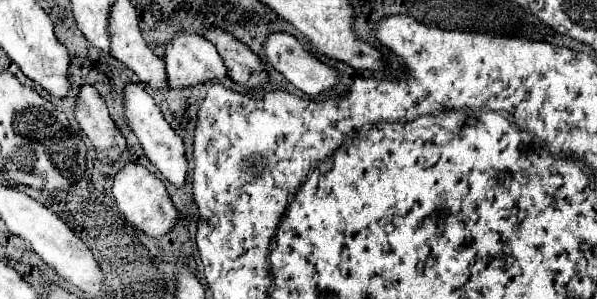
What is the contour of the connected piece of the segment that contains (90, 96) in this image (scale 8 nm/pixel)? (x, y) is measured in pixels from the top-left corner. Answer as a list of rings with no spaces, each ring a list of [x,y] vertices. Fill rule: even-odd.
[[[91,85],[81,87],[75,105],[75,117],[85,135],[89,137],[89,141],[93,143],[97,159],[105,165],[113,165],[115,161],[119,161],[127,147],[127,141],[117,129],[115,121],[111,119],[107,105],[95,87]]]

